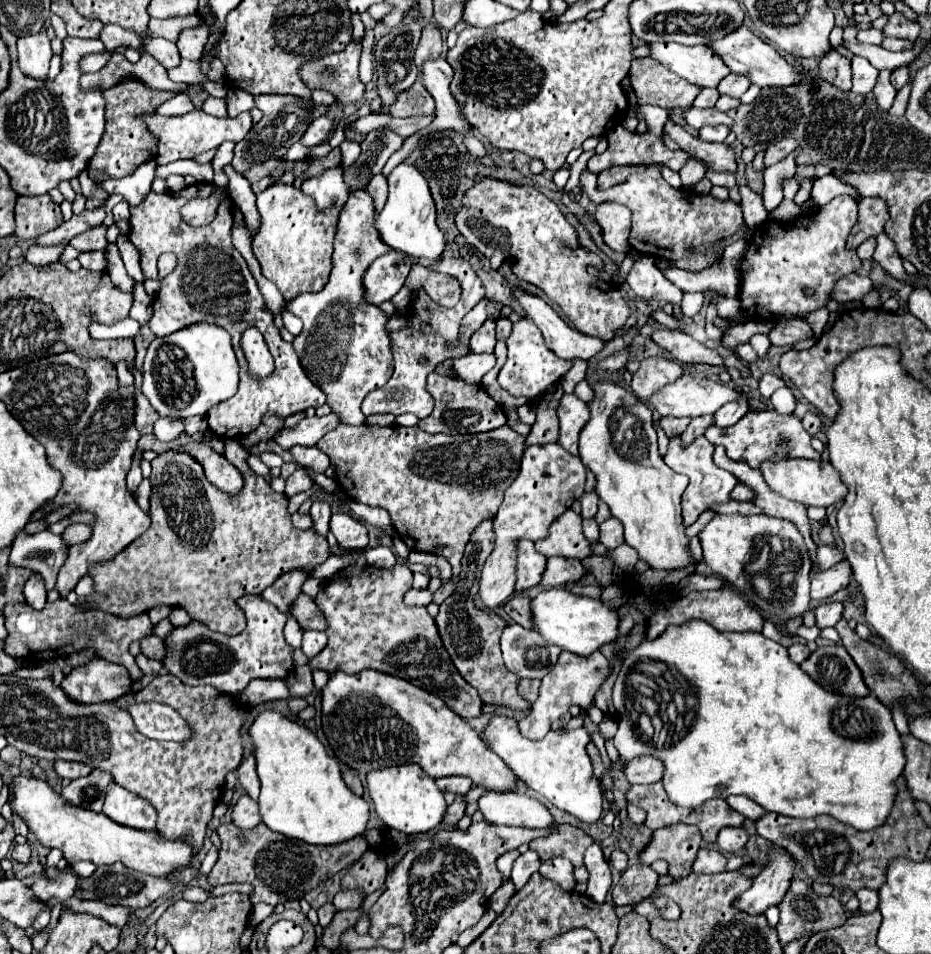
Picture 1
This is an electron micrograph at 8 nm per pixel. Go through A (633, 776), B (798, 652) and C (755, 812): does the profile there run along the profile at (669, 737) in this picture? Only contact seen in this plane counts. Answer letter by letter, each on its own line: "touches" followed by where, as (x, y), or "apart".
A: touches (654, 758)
B: touches (791, 659)
C: touches (749, 799)

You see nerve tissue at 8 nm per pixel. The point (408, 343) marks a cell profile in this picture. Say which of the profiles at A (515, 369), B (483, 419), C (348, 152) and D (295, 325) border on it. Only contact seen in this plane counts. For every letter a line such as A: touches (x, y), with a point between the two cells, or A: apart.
A: apart
B: touches (430, 394)
C: apart
D: apart

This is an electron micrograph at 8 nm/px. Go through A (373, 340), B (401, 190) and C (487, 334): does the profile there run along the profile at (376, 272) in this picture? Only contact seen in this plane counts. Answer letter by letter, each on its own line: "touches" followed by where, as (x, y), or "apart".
A: touches (363, 276)
B: touches (404, 253)
C: apart

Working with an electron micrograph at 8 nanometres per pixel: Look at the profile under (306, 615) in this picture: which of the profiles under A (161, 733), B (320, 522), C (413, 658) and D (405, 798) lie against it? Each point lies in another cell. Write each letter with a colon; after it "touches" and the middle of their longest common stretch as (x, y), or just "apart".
A: apart
B: apart
C: touches (321, 613)
D: apart

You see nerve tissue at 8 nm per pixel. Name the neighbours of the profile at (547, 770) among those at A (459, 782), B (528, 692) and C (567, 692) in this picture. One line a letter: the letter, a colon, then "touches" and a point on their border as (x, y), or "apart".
A: apart
B: apart
C: touches (528, 737)

